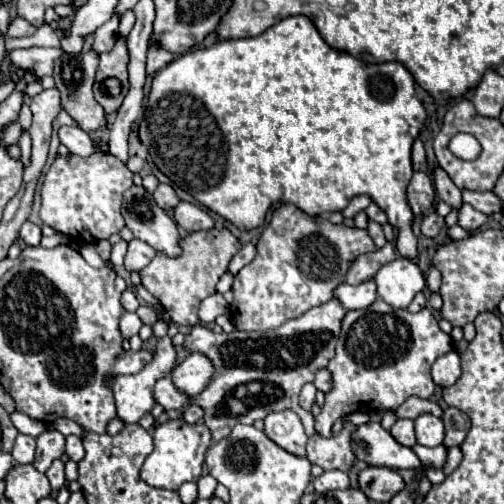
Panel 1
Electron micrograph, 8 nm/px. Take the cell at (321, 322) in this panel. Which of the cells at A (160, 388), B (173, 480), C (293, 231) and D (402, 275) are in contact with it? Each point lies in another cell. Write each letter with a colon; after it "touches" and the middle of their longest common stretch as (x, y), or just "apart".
A: touches (179, 407)
B: touches (207, 430)
C: touches (286, 320)
D: apart

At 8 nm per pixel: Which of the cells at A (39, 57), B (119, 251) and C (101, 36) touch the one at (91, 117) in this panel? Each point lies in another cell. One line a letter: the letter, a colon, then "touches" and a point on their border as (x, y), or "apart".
A: touches (54, 62)
B: apart
C: touches (94, 49)

